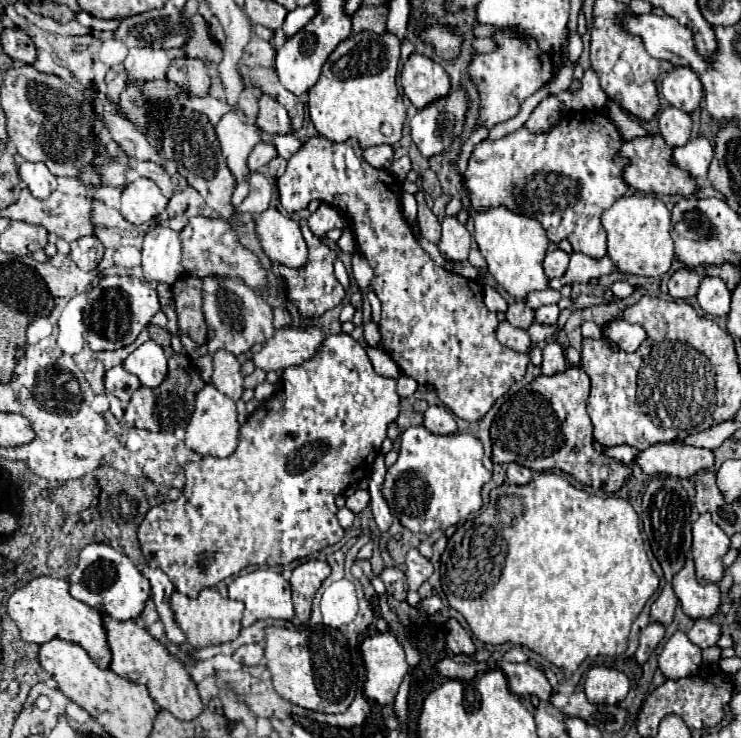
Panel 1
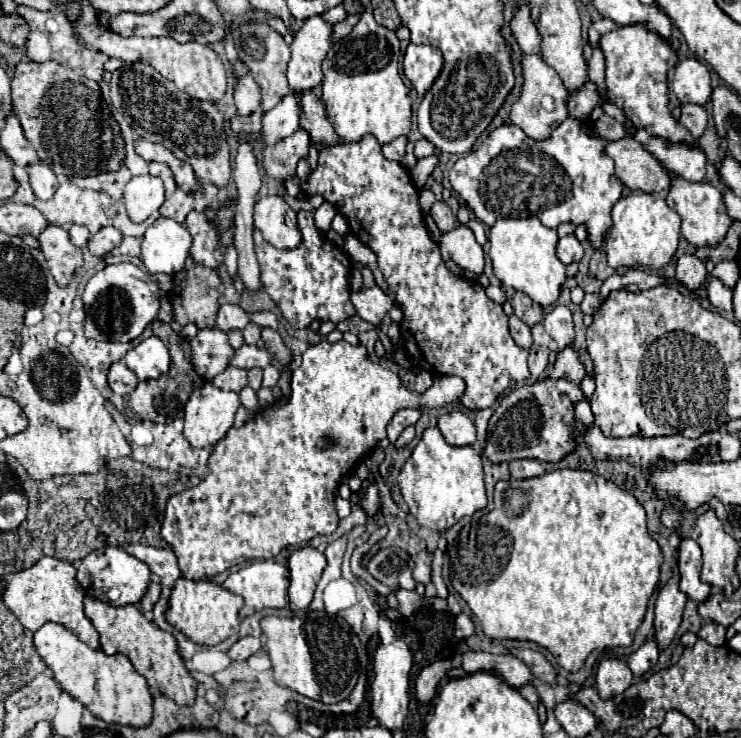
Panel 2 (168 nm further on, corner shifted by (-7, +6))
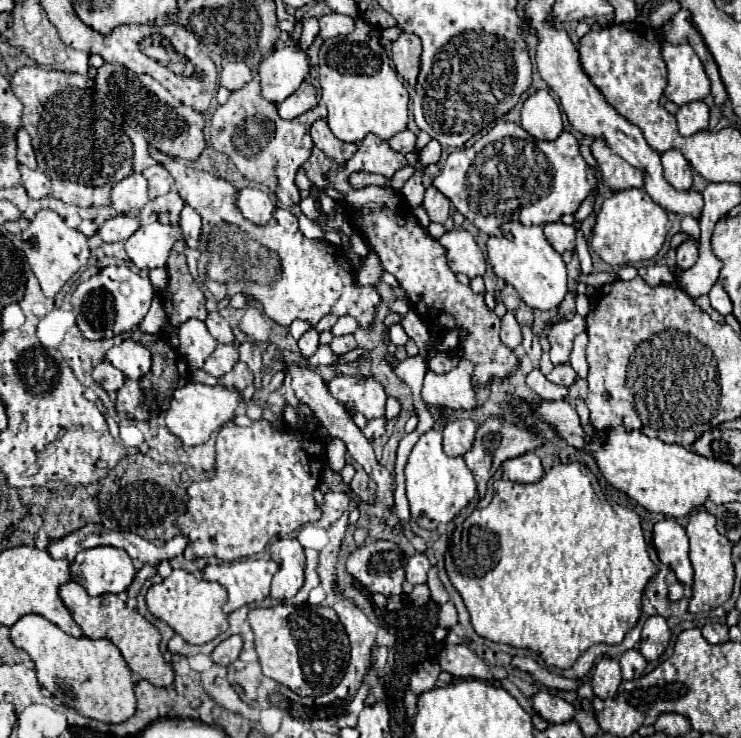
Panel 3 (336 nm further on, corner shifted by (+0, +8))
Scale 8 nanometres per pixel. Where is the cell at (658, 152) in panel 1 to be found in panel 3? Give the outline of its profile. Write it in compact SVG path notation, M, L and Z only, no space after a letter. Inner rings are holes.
M594 139L590 149L602 171L602 183L610 187L612 191L622 191L622 189L644 185L644 173L628 165L620 155L612 153L612 149L608 149L608 143L604 139Z

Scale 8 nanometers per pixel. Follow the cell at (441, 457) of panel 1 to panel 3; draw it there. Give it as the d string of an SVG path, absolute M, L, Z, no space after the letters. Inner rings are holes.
M430 429L418 439L412 453L408 455L404 473L410 515L420 529L438 529L440 525L446 525L476 495L476 481L466 467L464 457L448 457L442 451L442 433L436 429Z

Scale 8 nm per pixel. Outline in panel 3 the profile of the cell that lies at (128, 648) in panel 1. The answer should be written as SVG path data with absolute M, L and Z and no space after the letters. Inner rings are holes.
M70 581L70 583L60 587L60 597L62 597L64 605L70 609L74 621L80 625L80 629L84 631L86 637L112 641L120 649L120 653L126 659L132 673L136 673L140 679L146 679L156 687L172 685L174 669L164 659L164 655L160 651L158 629L150 621L146 621L138 611L132 611L118 595L108 595L106 593L106 595L100 595L100 597L92 597L92 595L86 593L84 587Z

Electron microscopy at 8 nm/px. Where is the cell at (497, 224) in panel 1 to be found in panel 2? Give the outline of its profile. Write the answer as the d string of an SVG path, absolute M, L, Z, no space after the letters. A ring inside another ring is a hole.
M537 217L527 219L499 219L489 233L491 243L491 261L495 277L505 285L517 291L527 293L541 307L553 305L565 283L565 265L555 255L557 231L547 229L539 223Z

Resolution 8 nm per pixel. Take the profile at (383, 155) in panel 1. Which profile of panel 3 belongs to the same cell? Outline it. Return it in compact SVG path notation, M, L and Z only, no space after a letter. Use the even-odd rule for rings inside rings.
M402 131L402 133L396 133L392 139L388 139L388 145L392 151L396 153L408 153L414 149L414 143L416 143L416 135L410 133L410 131Z

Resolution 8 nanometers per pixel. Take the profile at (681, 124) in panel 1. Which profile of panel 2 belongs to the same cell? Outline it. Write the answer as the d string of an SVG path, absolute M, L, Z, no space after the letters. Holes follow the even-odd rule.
M691 103L683 105L683 113L679 121L695 135L695 139L699 139L707 127L707 111L701 105L691 105Z

